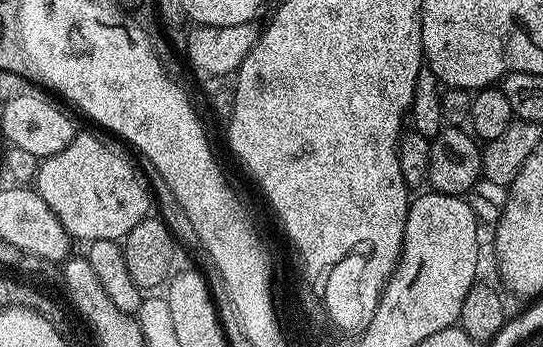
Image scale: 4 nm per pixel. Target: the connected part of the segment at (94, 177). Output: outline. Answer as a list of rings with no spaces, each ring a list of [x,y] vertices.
[[[76,134],[74,141],[65,145],[61,153],[50,155],[48,159],[38,164],[38,171],[33,178],[34,190],[53,209],[57,221],[71,234],[72,240],[90,241],[92,239],[113,239],[122,241],[127,234],[135,228],[143,219],[148,218],[150,207],[153,207],[153,199],[147,189],[149,187],[139,180],[139,175],[118,155],[110,151],[95,135]]]

